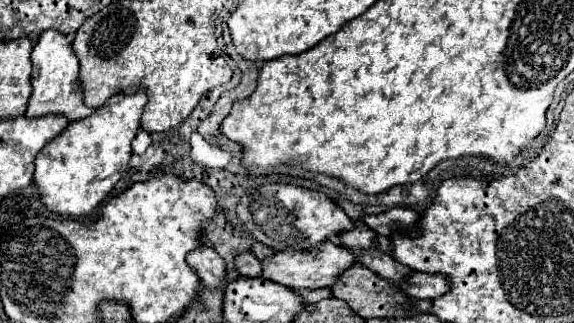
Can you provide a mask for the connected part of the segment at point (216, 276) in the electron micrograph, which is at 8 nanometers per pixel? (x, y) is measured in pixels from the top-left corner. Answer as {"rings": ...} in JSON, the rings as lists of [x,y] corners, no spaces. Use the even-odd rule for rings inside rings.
{"rings":[[[200,246],[198,250],[188,254],[188,264],[194,266],[194,270],[198,272],[202,284],[208,290],[218,290],[228,282],[228,272],[226,272],[226,262],[218,256],[216,250],[208,248],[208,246]]]}

